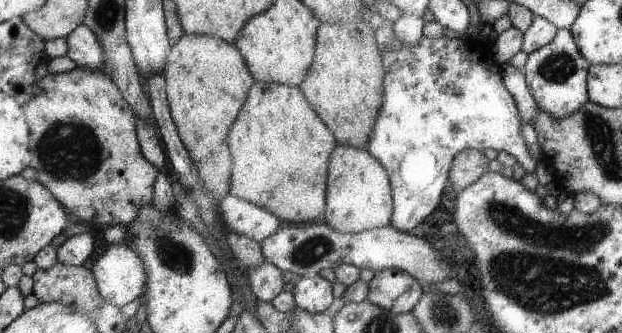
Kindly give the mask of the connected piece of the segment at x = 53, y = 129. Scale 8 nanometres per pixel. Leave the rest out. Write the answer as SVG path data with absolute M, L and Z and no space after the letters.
M79 66L71 72L50 72L38 82L35 96L24 104L24 109L26 110L26 119L30 125L30 144L31 148L33 148L33 162L30 166L35 168L37 180L51 189L51 192L54 193L59 199L59 202L67 208L69 214L75 221L83 223L90 222L92 225L101 225L103 228L115 226L115 224L125 226L125 224L139 219L141 210L143 210L144 207L153 206L155 210L158 210L159 204L158 198L156 197L155 185L160 172L146 159L146 156L143 156L143 151L139 144L137 114L133 112L133 108L131 108L129 102L123 98L121 90L117 88L117 84L113 82L111 76L104 71Z

